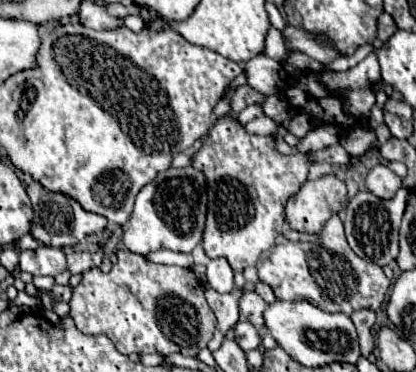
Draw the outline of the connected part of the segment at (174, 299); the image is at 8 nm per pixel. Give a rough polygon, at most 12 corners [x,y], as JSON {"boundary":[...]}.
{"boundary":[[118,252],[70,316],[122,354],[196,356],[216,328],[190,268]]}

